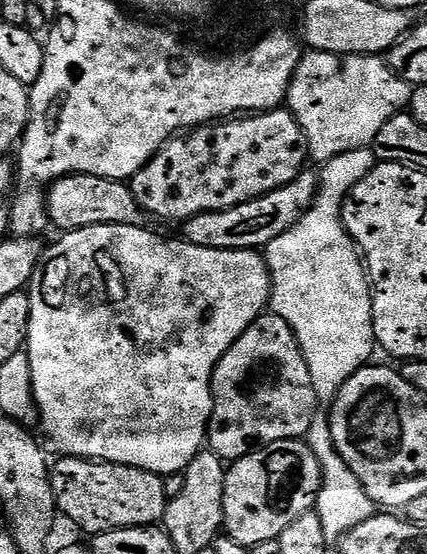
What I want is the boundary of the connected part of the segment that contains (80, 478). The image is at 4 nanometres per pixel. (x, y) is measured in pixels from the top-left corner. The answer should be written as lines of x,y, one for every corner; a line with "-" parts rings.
63,456
50,465
51,489
55,495
55,507
63,512
79,528
84,528
87,534
96,532
112,532
122,528
145,528
155,526
162,521
163,512
167,509
169,491
164,477
146,472
133,466
120,464
104,464
98,460
82,460
80,456

